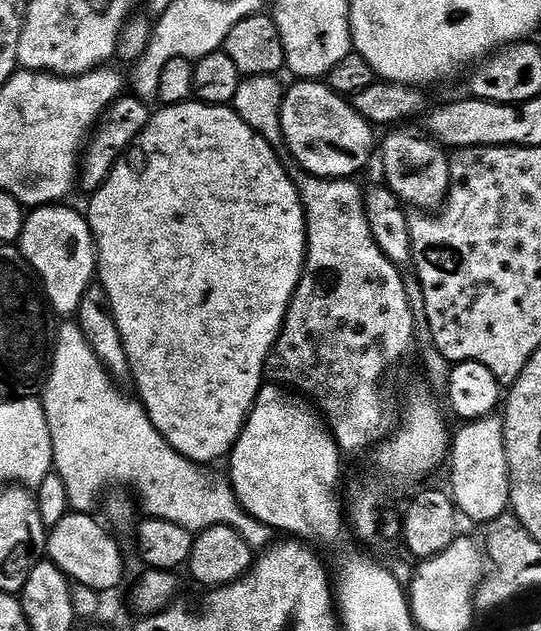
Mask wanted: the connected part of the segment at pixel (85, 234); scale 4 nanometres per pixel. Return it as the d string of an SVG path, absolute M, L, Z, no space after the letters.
M68 204L37 206L25 217L18 249L23 258L32 265L32 271L40 277L40 282L44 285L44 294L48 297L48 304L52 308L53 315L79 315L82 300L93 289L94 279L98 274L96 238L88 226L87 217L81 211L79 214L78 211L71 210Z

